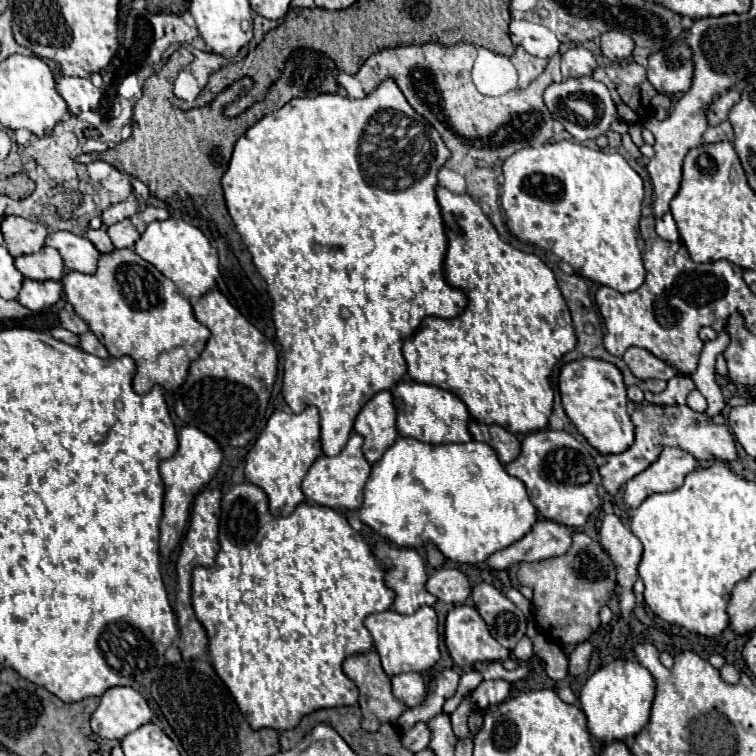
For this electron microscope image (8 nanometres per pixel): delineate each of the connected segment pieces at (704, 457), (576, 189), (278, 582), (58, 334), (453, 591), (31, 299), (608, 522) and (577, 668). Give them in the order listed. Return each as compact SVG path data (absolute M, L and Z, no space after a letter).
M638 405L636 411L632 413L632 423L636 427L636 439L630 449L618 455L608 455L608 463L600 467L600 477L602 477L602 487L616 495L618 489L644 469L648 469L658 455L662 453L664 447L678 447L690 455L694 455L698 461L736 461L738 459L738 449L736 441L728 429L728 425L716 425L712 423L710 415L706 413L696 413L688 405L684 407L662 407L662 405Z
M558 141L540 147L524 147L502 165L502 211L508 215L508 229L522 241L552 251L578 275L620 293L636 291L644 283L642 254L644 240L639 234L644 185L642 178L618 153L604 153L574 141Z
M244 481L228 489L228 493L222 497L222 513L220 513L220 551L216 555L216 563L212 567L196 567L192 573L192 607L208 631L208 641L210 641L210 657L214 661L214 669L218 677L226 683L230 689L232 697L236 699L242 715L248 719L252 729L262 729L262 727L272 727L276 731L282 729L294 729L300 719L316 709L326 709L326 707L342 707L342 705L356 705L358 703L358 689L356 685L344 675L342 671L342 661L350 655L356 653L368 653L372 649L372 637L368 629L364 627L364 619L370 613L386 611L394 603L394 589L386 585L384 571L376 561L376 555L372 553L370 545L362 539L358 531L350 527L346 517L330 507L322 507L316 503L300 503L292 515L288 517L274 517L268 509L268 497L264 489L258 485Z
M54 327L52 329L52 337L58 339L58 341L64 341L68 345L78 345L78 335L68 331L68 329L62 329L62 327Z
M436 569L428 577L428 591L446 603L464 603L470 597L470 583L458 569Z
M24 279L24 285L20 289L18 301L32 309L32 311L40 311L44 307L54 305L60 299L62 293L62 283L60 281L32 281L32 279Z
M606 515L602 519L600 527L600 543L612 555L612 561L618 569L618 585L620 585L620 609L622 617L628 623L634 607L636 607L636 595L634 595L634 581L638 579L638 563L642 559L642 543L640 539L616 517Z
M590 641L580 643L580 645L572 651L572 655L570 655L570 673L572 673L572 675L582 675L582 673L588 669L590 655L592 655L592 645L590 645Z

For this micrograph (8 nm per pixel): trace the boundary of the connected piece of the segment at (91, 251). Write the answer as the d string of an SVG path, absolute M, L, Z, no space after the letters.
M56 231L46 237L46 245L54 247L62 259L64 267L80 273L94 273L100 253L86 237L78 237L70 231Z

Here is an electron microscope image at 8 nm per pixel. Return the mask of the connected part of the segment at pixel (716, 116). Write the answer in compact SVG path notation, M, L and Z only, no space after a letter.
M736 89L724 93L718 101L714 101L712 109L708 111L708 123L710 125L718 125L722 121L728 119L728 111L732 109L732 105L736 105L740 101L740 93Z

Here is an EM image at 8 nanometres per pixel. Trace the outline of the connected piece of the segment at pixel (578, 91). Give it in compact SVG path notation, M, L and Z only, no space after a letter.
M592 77L568 79L566 83L552 83L544 91L544 103L552 111L552 117L560 121L576 141L586 141L604 135L610 129L612 121L618 119L616 105L610 97L608 87L604 83L594 81Z

